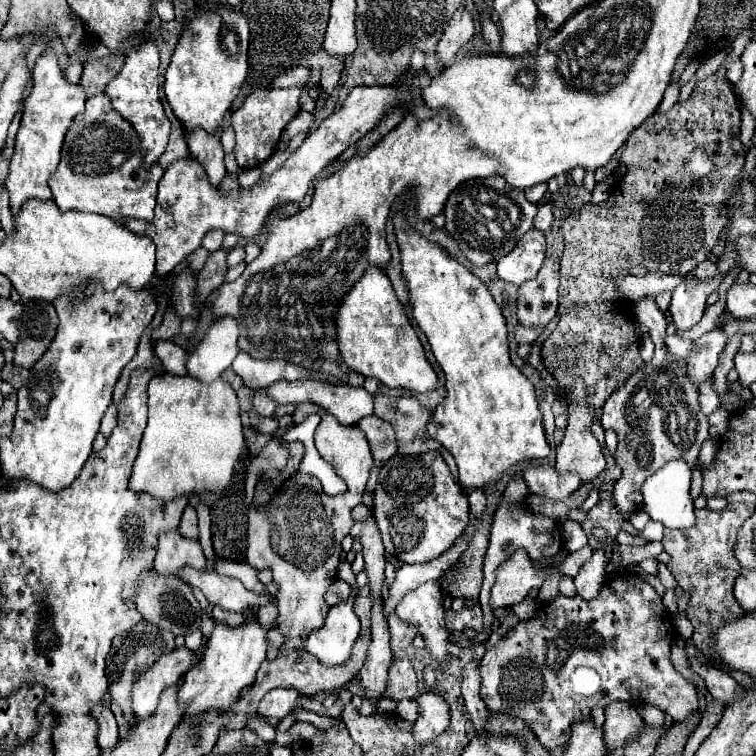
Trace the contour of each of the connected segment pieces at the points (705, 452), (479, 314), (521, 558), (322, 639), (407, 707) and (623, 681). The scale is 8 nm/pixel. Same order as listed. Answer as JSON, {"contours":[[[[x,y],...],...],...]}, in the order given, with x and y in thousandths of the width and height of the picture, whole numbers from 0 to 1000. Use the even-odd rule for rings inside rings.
{"contours":[[[[944,581],[931,583],[931,589],[926,594],[926,615],[929,618],[937,618],[937,612],[947,604],[947,597],[950,597],[950,586]]],[[[532,282],[521,290],[524,316],[532,332],[532,364],[542,382],[542,401],[553,433],[563,440],[577,478],[590,496],[590,528],[566,557],[566,575],[590,591],[606,618],[606,639],[614,649],[638,647],[664,634],[683,612],[696,607],[722,607],[728,589],[720,578],[717,546],[706,525],[706,509],[688,493],[672,470],[672,438],[664,409],[653,401],[643,377],[616,353],[601,345],[585,327],[542,306]]],[[[685,726],[656,755],[656,771],[651,776],[651,790],[648,790],[651,806],[677,803],[677,800],[688,798],[698,787],[698,782],[714,779],[714,774],[720,771],[720,763],[725,763],[725,758],[733,758],[733,761],[743,763],[738,750],[749,737],[751,737],[751,729],[743,726],[730,739],[730,745],[725,750],[712,753],[706,747],[706,742],[698,737],[696,726]]],[[[466,795],[437,803],[431,821],[423,832],[402,845],[405,861],[413,864],[426,880],[455,880],[466,864],[466,853],[476,840],[476,819],[466,808]]],[[[545,925],[526,927],[526,946],[534,948],[537,954],[545,954],[548,956],[550,948],[553,948],[553,930],[545,927]]],[[[825,758],[804,766],[783,795],[775,795],[767,787],[738,787],[733,795],[712,800],[704,819],[677,829],[648,861],[643,861],[632,880],[638,896],[635,922],[648,940],[690,951],[725,993],[751,983],[759,954],[775,954],[783,935],[802,935],[807,927],[860,930],[899,956],[923,938],[923,914],[886,874],[892,840],[889,816],[876,800],[868,779],[844,761]]]]}

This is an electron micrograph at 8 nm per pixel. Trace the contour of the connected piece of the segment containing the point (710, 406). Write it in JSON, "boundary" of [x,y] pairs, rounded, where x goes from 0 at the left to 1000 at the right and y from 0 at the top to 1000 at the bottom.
{"boundary":[[[934,504],[931,509],[923,512],[923,525],[926,525],[926,541],[931,549],[939,549],[952,538],[952,525],[944,517],[942,504]]]}

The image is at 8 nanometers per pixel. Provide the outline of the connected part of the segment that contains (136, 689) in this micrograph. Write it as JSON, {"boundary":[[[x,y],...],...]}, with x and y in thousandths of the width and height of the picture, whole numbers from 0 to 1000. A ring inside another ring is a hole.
{"boundary":[[[233,856],[183,893],[175,906],[175,940],[180,951],[193,951],[206,940],[214,911],[233,906],[265,874],[262,866],[249,856]]]}

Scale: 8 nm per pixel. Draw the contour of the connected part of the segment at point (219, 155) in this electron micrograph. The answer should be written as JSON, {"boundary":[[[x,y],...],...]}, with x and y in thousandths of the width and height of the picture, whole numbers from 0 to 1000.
{"boundary":[[[259,171],[254,176],[246,179],[246,189],[251,197],[251,205],[267,216],[278,242],[283,247],[291,245],[291,239],[299,231],[299,221],[296,221],[296,200],[294,200],[294,189],[288,181],[278,181],[275,176],[270,176],[267,171]]]}

